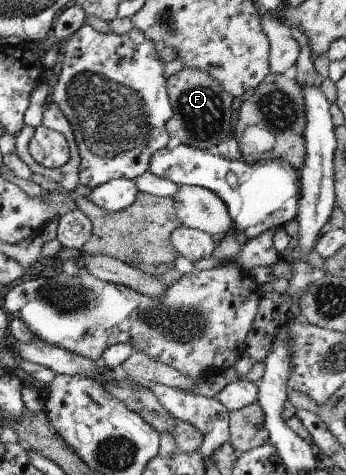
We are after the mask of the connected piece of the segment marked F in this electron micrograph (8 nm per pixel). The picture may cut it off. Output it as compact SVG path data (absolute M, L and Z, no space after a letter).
M184 66L182 71L167 81L167 93L174 109L174 114L167 123L167 131L172 138L178 137L182 144L206 150L215 149L232 133L230 105L234 101L234 95L226 92L210 73Z

